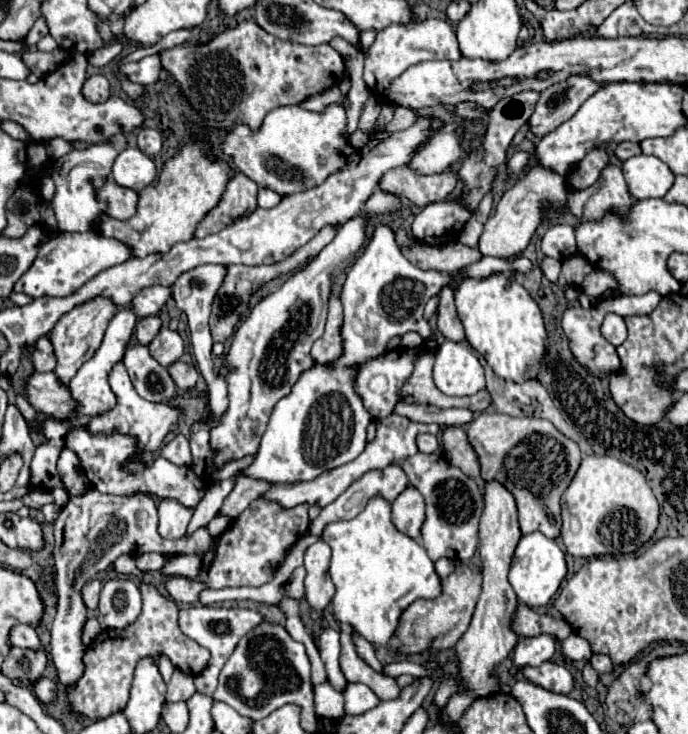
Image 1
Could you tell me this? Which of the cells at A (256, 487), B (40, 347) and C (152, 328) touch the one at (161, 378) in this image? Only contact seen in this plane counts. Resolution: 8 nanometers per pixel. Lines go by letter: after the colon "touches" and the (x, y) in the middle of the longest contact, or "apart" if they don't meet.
A: apart
B: apart
C: touches (140, 343)

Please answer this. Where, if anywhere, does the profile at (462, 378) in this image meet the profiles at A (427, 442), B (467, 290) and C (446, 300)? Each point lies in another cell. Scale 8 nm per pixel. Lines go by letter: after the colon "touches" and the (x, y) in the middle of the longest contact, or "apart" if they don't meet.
A: apart
B: touches (472, 349)
C: touches (454, 341)

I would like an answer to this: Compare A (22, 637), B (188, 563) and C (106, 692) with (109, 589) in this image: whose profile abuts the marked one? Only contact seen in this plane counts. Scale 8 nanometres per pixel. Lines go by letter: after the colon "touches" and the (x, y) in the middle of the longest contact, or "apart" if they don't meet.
A: apart
B: apart
C: touches (137, 616)

